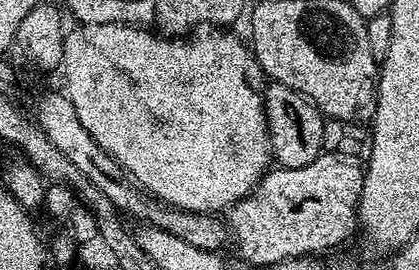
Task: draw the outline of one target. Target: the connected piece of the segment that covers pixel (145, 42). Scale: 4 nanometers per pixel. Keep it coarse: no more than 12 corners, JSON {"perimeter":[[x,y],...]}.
{"perimeter":[[78,24],[63,92],[150,197],[217,215],[271,165],[221,27]]}

